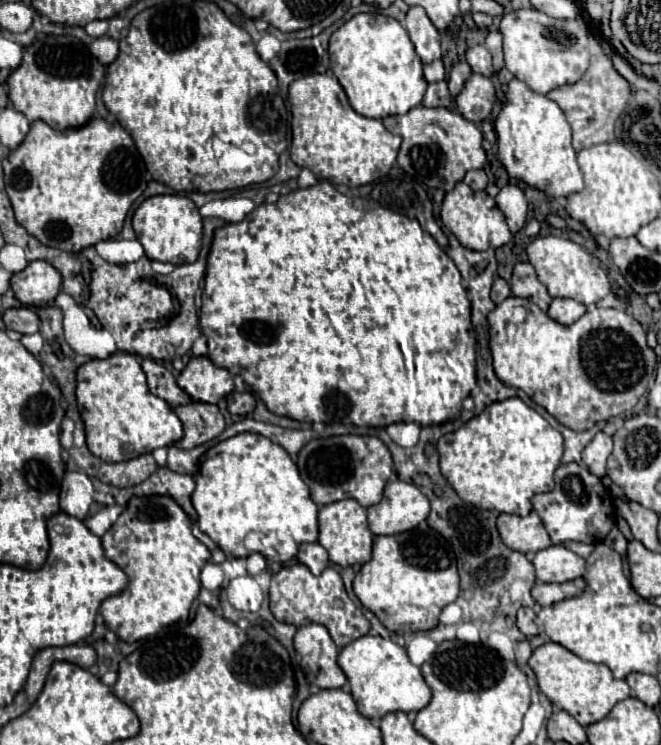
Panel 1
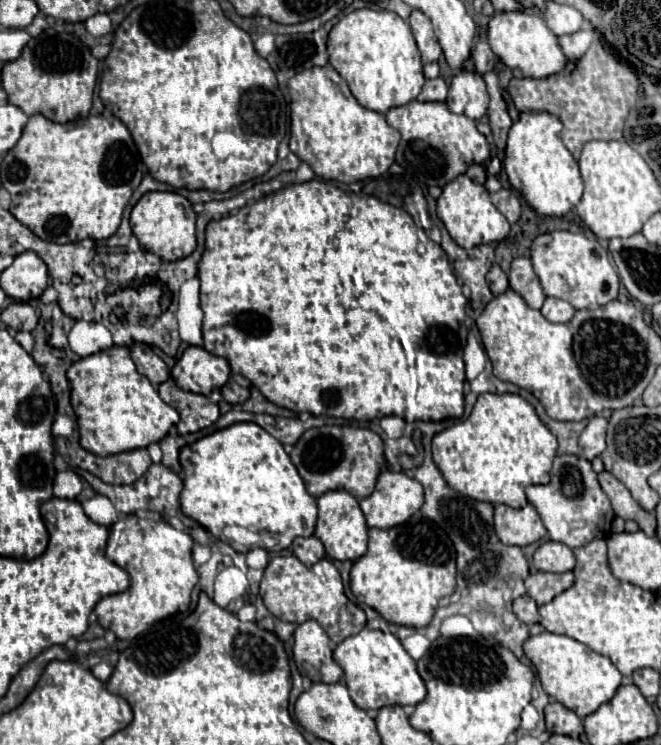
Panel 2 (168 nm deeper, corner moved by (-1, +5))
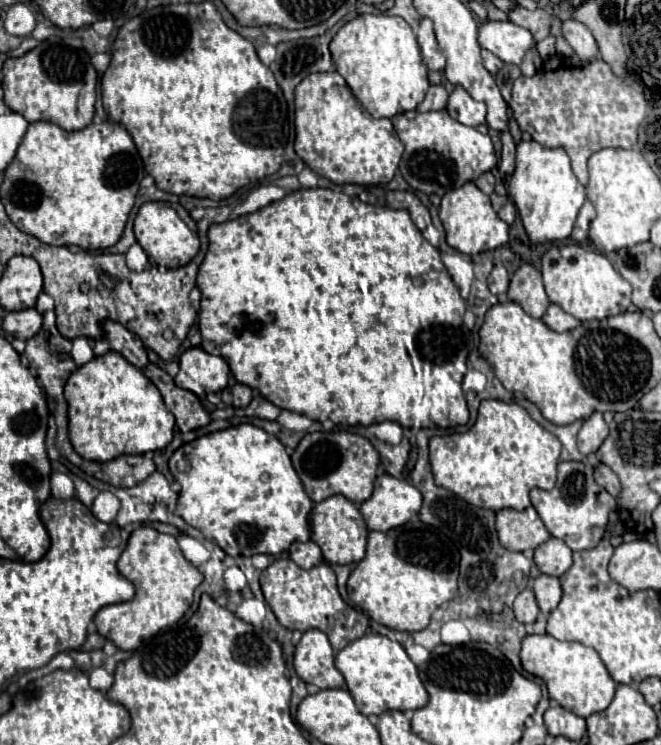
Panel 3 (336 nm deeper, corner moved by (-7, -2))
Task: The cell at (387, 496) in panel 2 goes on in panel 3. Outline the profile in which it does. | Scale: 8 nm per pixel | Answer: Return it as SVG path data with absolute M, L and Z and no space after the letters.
M383 473L375 481L373 495L359 507L367 529L389 531L407 523L421 509L421 493L403 479Z

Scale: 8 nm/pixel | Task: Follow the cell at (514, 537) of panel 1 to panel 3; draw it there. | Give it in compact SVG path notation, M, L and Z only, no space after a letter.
M527 507L523 511L515 511L515 509L497 511L497 535L499 535L499 543L509 551L535 549L535 547L539 547L541 543L545 543L551 537L533 507Z

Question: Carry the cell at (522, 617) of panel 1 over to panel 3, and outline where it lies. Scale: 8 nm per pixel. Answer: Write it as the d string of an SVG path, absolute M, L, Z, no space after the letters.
M525 587L519 595L517 595L517 599L515 599L515 603L513 603L513 613L515 613L515 617L517 617L517 621L519 623L533 623L535 619L537 619L537 615L539 615L539 605L537 605L537 601L535 601L535 595L533 595L533 589L531 587Z

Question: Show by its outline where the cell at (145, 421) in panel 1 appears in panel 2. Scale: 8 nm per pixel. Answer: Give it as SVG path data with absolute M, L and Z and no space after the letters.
M113 346L103 352L85 356L67 370L67 378L71 382L71 406L75 410L79 434L81 434L79 442L85 450L89 450L97 456L111 456L111 454L119 454L125 450L147 448L149 444L163 440L167 436L169 428L179 424L179 412L175 408L171 408L169 404L165 404L159 398L155 386L137 372L137 368L131 360L129 348Z

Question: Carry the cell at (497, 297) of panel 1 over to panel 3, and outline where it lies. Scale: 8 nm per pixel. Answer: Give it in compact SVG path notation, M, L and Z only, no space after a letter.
M495 265L487 281L489 291L491 291L493 295L503 295L503 293L507 293L507 287L509 287L510 283L510 274L503 265Z

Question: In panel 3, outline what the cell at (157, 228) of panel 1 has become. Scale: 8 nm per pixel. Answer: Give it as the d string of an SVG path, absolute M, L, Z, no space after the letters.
M163 201L143 203L135 217L135 237L143 251L147 253L147 257L161 267L171 267L171 263L187 265L199 251L197 225L191 219L189 211L183 209L179 203L173 205Z

